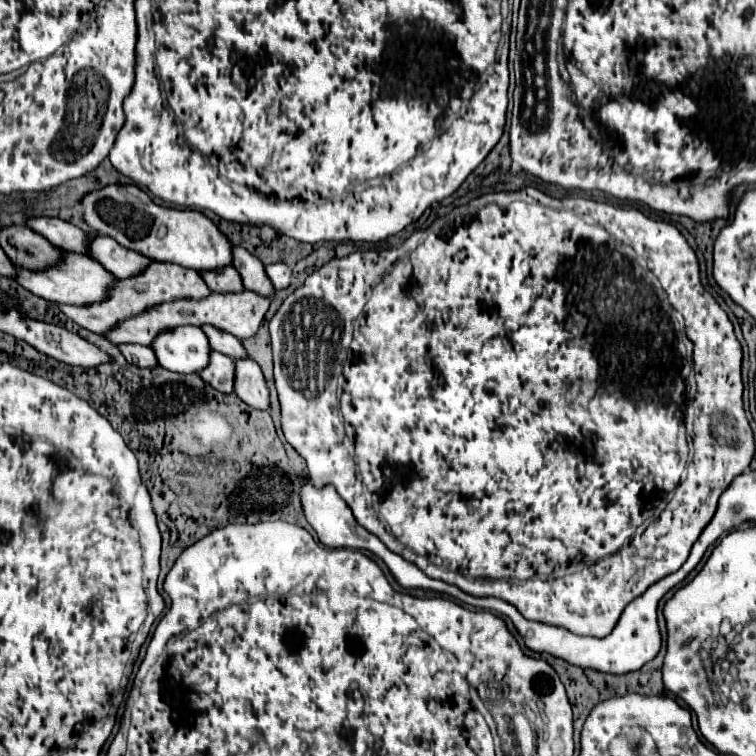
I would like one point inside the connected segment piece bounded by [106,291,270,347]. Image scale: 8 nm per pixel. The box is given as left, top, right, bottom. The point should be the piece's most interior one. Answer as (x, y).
(240, 314)

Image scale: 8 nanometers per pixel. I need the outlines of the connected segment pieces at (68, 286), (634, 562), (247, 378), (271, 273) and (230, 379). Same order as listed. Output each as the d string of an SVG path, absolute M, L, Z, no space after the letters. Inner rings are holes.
M66 253L60 265L50 267L46 271L28 271L28 269L18 269L16 281L32 291L38 297L44 297L46 301L60 303L60 305L94 305L98 301L106 301L110 297L110 289L114 289L114 275L106 271L98 261L92 261L92 257L78 255L78 253Z
M524 187L517 191L494 191L483 194L482 197L470 201L468 205L456 207L448 215L436 219L428 229L414 233L398 249L362 251L362 253L352 253L352 255L342 257L342 259L332 259L330 263L326 263L324 267L314 271L306 279L306 283L302 287L298 287L292 295L286 297L286 301L282 303L282 307L278 309L278 313L270 321L270 335L272 335L272 353L274 353L274 379L276 379L278 399L280 399L280 407L282 407L282 431L284 431L288 443L306 459L310 481L312 481L314 487L334 485L338 495L348 503L348 507L352 509L356 521L362 527L366 527L376 537L380 537L380 541L390 551L398 553L398 555L404 555L402 553L404 549L416 553L418 557L406 557L406 559L414 561L426 575L430 575L434 579L442 579L446 583L452 583L458 589L462 589L462 591L466 591L470 595L476 595L476 597L498 597L498 599L504 599L510 605L514 605L530 621L540 621L540 623L548 623L548 625L560 625L560 627L566 627L568 631L578 633L578 635L606 637L614 629L614 625L618 623L624 607L632 599L642 595L652 583L656 583L662 577L674 573L688 559L688 553L690 553L694 541L698 539L700 531L710 523L710 519L712 519L712 515L716 511L718 497L722 495L722 491L730 485L730 481L734 477L738 477L742 471L748 469L748 465L750 465L750 461L754 457L752 429L748 425L748 419L746 419L746 413L744 413L744 403L742 403L742 391L744 391L742 371L740 371L742 347L740 347L740 343L738 343L738 339L734 335L734 327L732 327L728 315L724 313L724 309L702 287L696 253L688 245L684 235L674 225L664 223L664 221L648 219L646 215L642 215L636 209L620 209L620 207L612 207L608 203L598 203L598 201L584 199L584 197L575 195L566 195L563 198L555 199L536 187ZM492 197L510 197L512 201L508 205L498 205L498 203L492 201ZM692 361L694 361L694 371L696 371L696 393L694 393L694 397L690 401L686 402L686 391L682 391L682 389L678 391L676 383L678 383L678 377L682 377L682 365L692 365ZM728 421L736 421L738 429L742 429L742 433L738 433L738 445L726 445L726 437L716 437L714 434L714 425L722 425L722 423L728 423ZM346 425L354 427L354 453L352 453L352 447L350 447L350 441L348 441L348 435L346 435ZM668 493L672 493L672 495L668 497L666 507L654 521L654 511L658 509L662 497L666 497ZM622 545L624 545L624 553L616 553Z
M252 359L236 361L236 395L254 409L270 409L270 395L264 375Z
M274 263L274 265L266 265L266 273L272 279L276 289L286 289L290 285L292 279L292 271L284 265L284 263Z
M218 351L210 353L210 365L198 373L208 385L220 393L234 393L234 361Z

